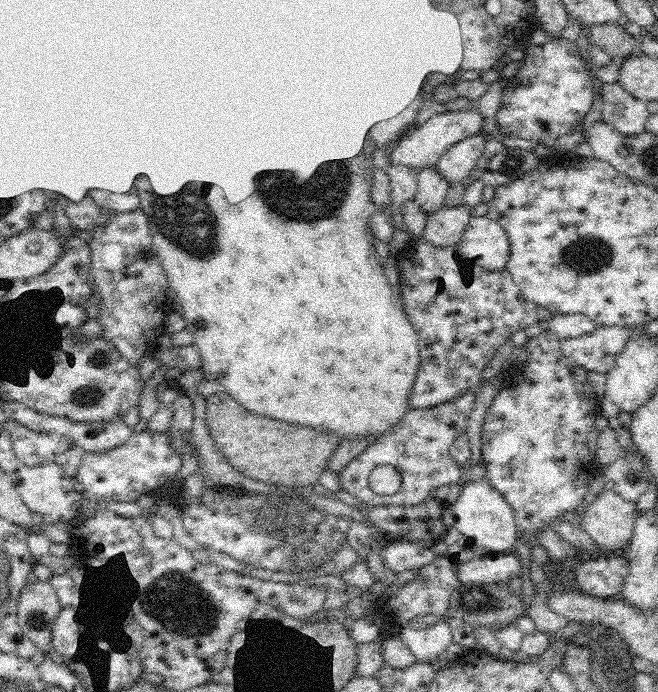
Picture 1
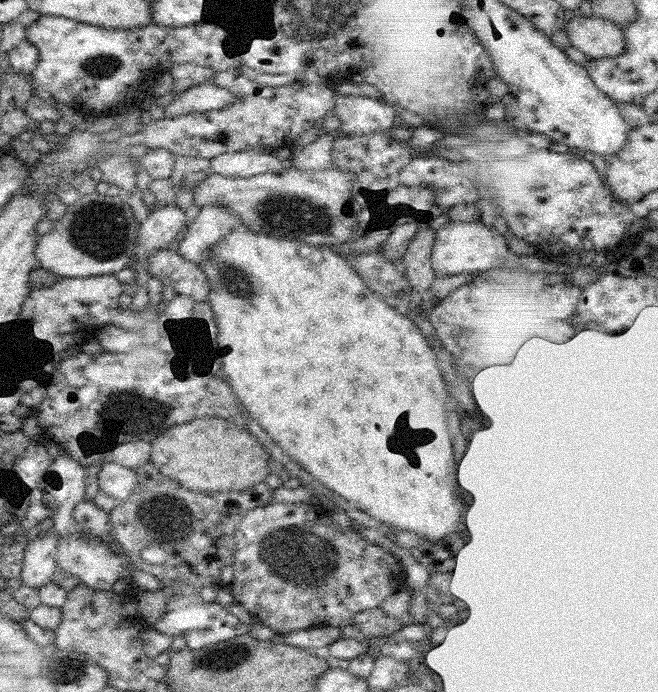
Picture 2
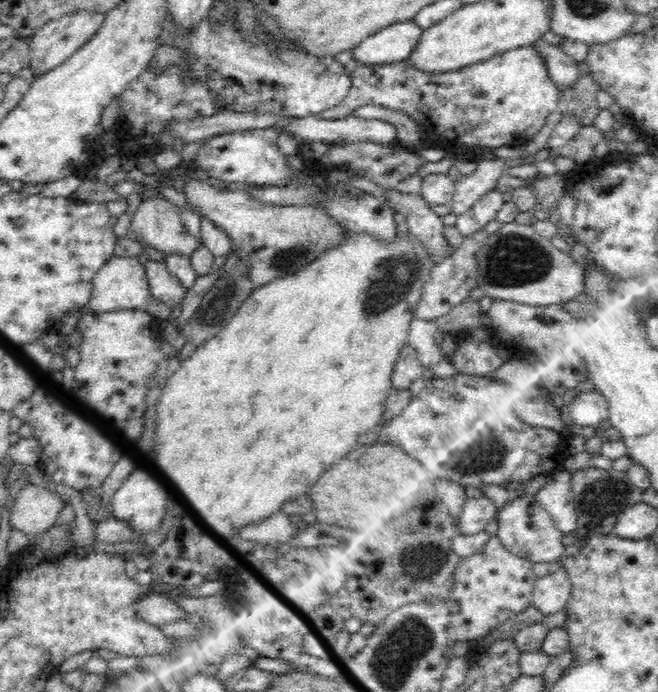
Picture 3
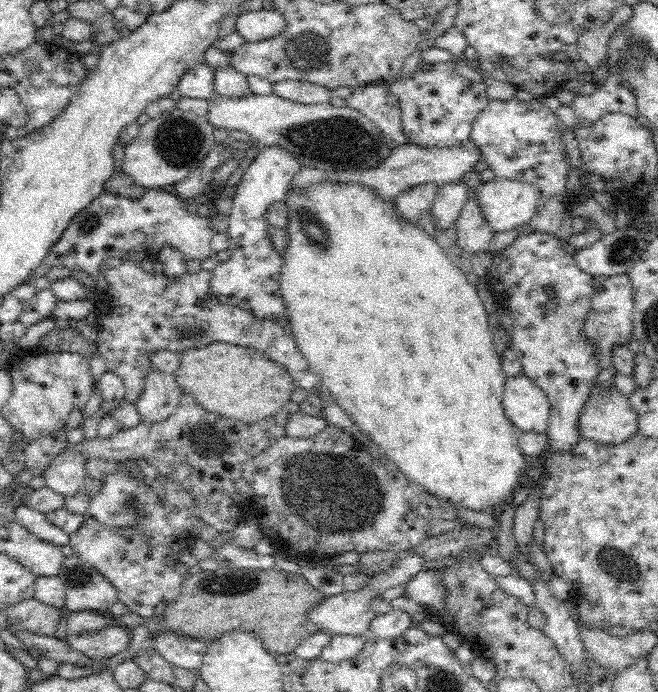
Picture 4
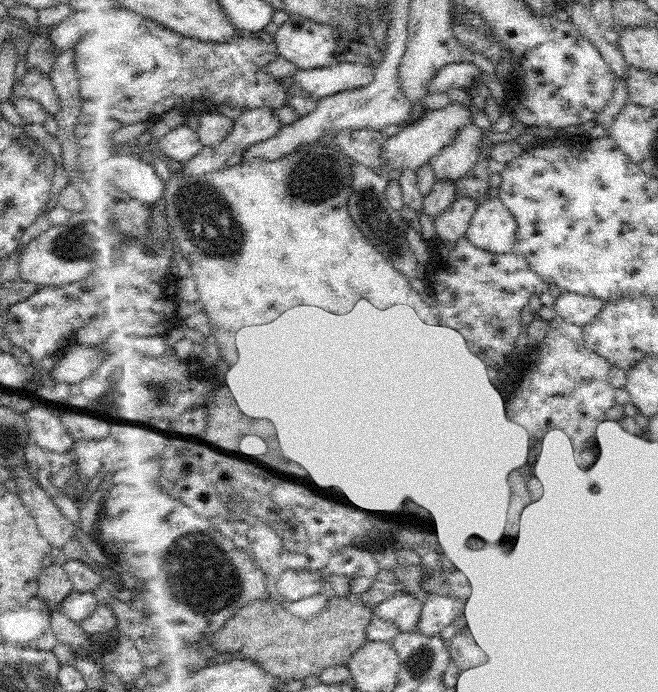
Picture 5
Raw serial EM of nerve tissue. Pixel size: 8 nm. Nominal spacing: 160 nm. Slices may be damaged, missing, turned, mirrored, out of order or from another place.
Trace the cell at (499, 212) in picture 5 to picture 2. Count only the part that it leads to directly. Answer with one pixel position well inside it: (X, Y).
(460, 248)

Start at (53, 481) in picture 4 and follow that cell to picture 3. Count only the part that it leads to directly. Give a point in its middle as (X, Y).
(550, 594)

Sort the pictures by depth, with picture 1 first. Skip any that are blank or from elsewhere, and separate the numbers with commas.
1, 5, 3, 2, 4

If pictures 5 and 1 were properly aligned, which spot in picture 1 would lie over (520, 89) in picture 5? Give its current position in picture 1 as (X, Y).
(503, 107)

